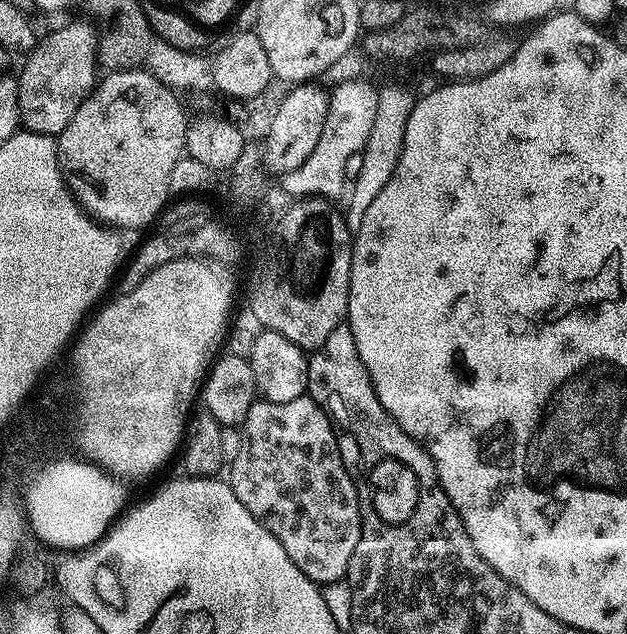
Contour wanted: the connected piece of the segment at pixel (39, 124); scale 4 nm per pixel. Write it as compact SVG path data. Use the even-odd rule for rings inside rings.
M70 22L59 30L43 37L30 51L22 71L16 74L18 80L18 112L20 122L29 133L57 136L76 116L83 100L96 85L96 51L98 39L93 25Z

